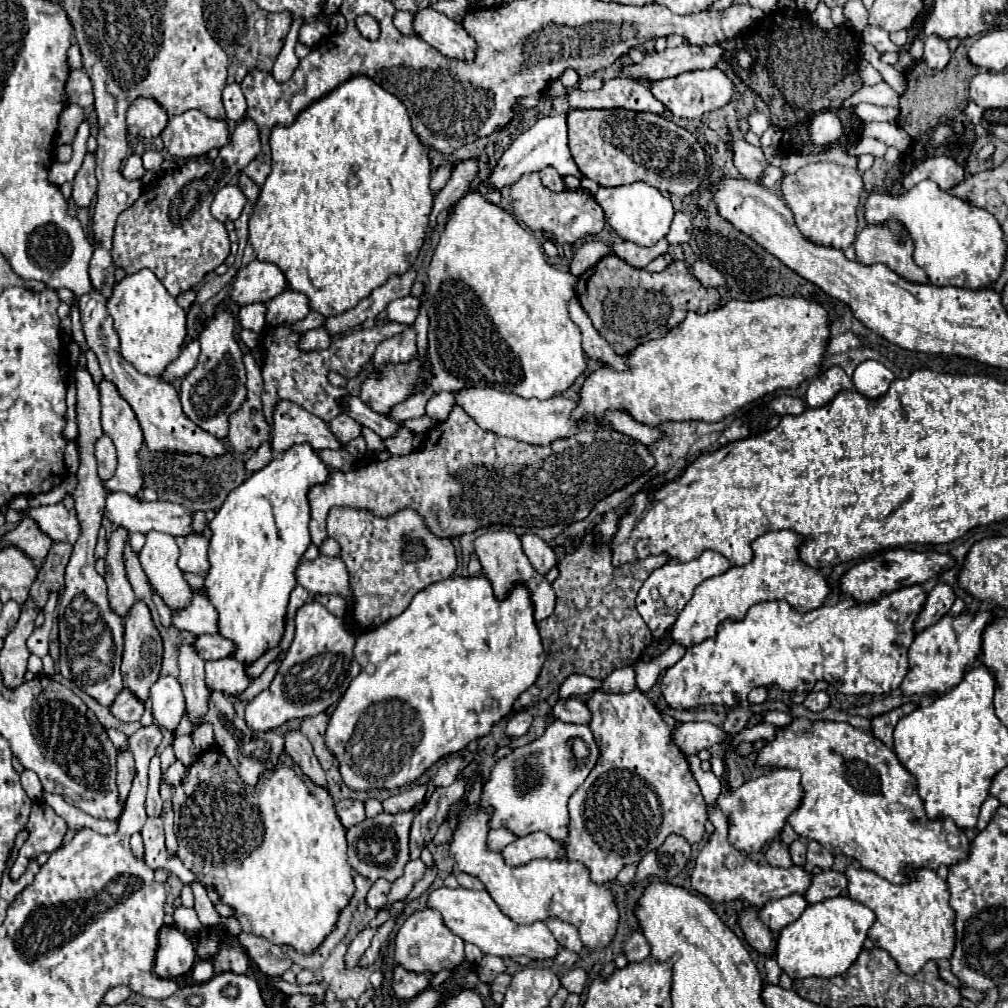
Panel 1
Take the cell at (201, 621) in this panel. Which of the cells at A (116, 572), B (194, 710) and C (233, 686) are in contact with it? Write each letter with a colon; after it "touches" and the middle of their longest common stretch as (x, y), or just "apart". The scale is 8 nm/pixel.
A: apart
B: touches (188, 631)
C: apart

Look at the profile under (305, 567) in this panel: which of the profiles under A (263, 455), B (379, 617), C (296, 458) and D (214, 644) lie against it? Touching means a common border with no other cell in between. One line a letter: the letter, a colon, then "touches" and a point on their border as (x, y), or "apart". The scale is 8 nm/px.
A: apart
B: touches (348, 580)
C: touches (295, 570)
D: apart

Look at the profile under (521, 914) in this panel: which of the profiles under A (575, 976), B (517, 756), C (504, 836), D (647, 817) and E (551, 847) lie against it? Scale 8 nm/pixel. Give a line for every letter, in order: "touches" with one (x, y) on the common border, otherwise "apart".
A: apart
B: touches (489, 814)
C: touches (487, 846)
D: touches (588, 870)
E: touches (528, 861)

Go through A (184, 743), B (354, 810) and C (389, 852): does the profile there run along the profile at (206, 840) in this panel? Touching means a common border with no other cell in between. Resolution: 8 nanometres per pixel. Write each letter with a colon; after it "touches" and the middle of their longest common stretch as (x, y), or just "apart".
A: touches (194, 760)
B: touches (338, 817)
C: touches (346, 851)

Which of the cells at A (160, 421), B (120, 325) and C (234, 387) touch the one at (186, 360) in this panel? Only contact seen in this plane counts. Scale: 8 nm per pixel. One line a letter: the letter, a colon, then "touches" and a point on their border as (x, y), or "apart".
A: touches (163, 380)
B: touches (170, 361)
C: touches (197, 360)

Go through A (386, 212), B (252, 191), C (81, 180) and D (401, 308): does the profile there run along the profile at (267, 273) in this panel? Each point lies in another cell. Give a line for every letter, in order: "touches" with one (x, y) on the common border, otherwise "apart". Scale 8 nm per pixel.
A: touches (277, 267)
B: apart
C: apart
D: apart

